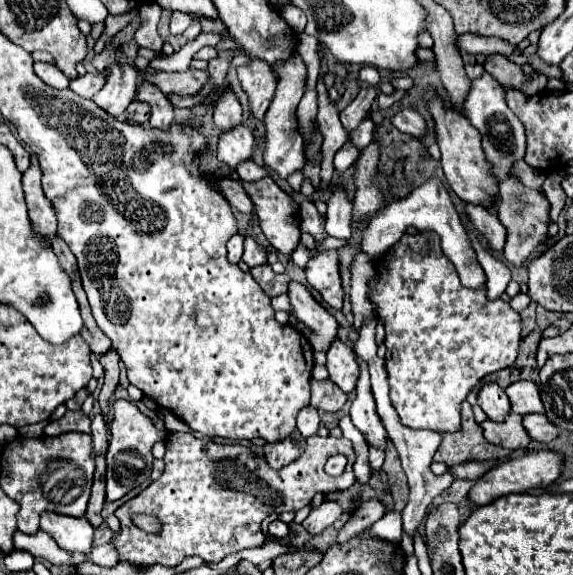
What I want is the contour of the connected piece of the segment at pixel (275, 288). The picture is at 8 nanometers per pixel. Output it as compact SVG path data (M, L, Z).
M266 263L266 265L260 265L260 267L254 267L254 269L252 269L252 275L254 275L254 279L262 285L262 289L266 291L268 297L278 297L278 295L282 295L282 293L288 291L290 277L288 277L286 273L276 275L276 273L270 269L268 263Z

